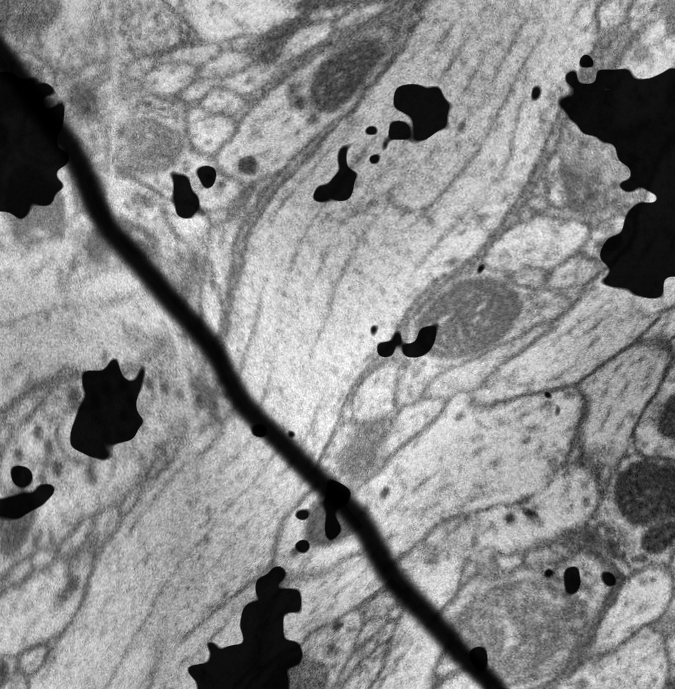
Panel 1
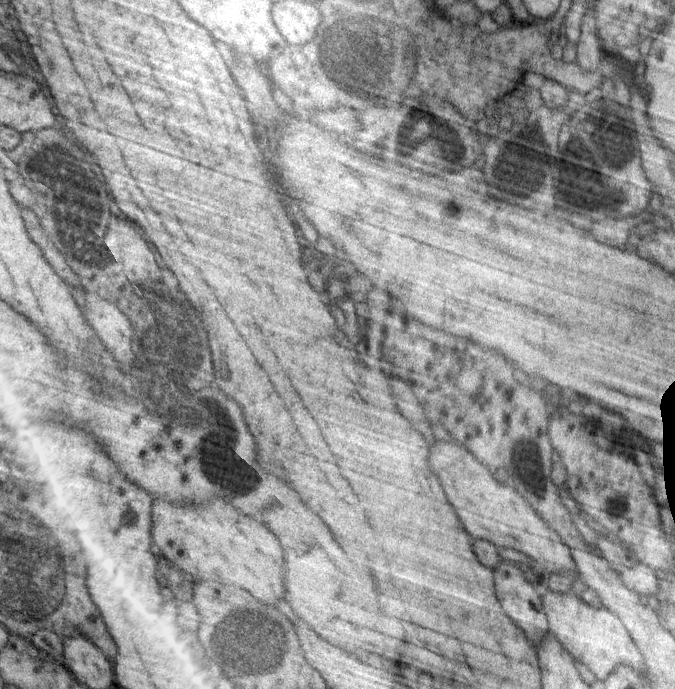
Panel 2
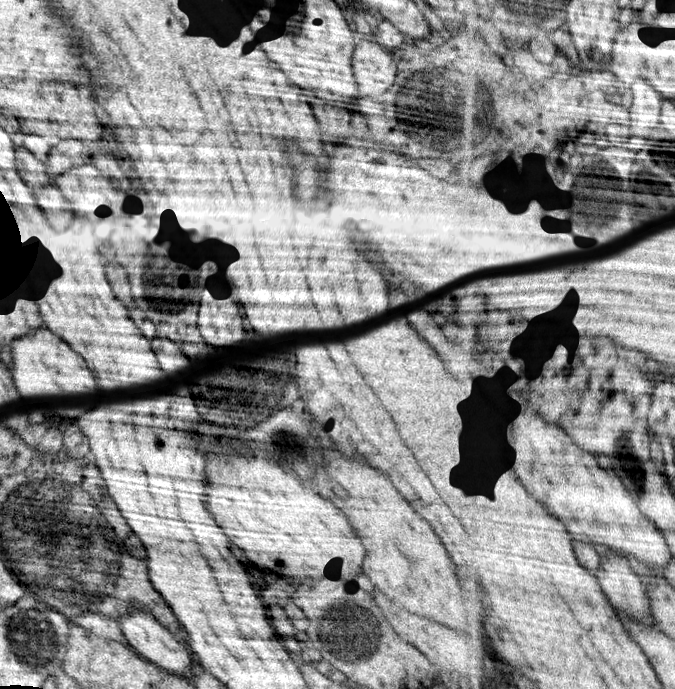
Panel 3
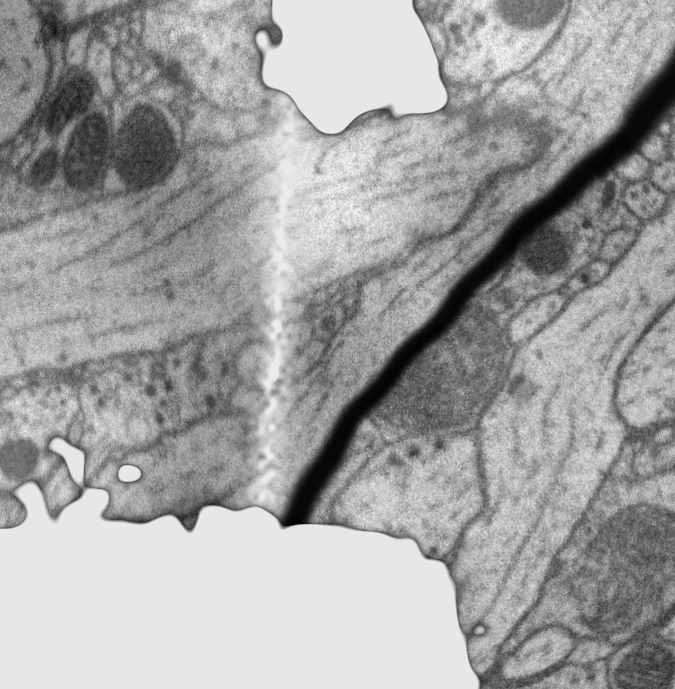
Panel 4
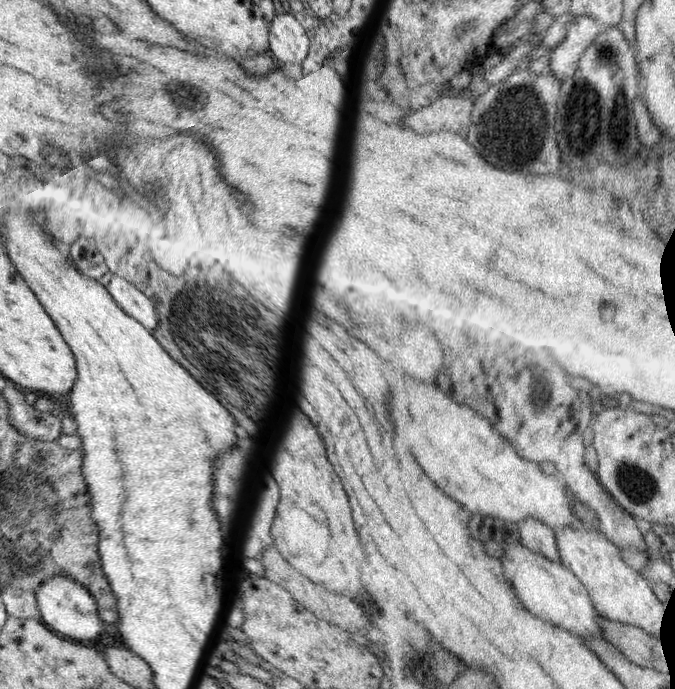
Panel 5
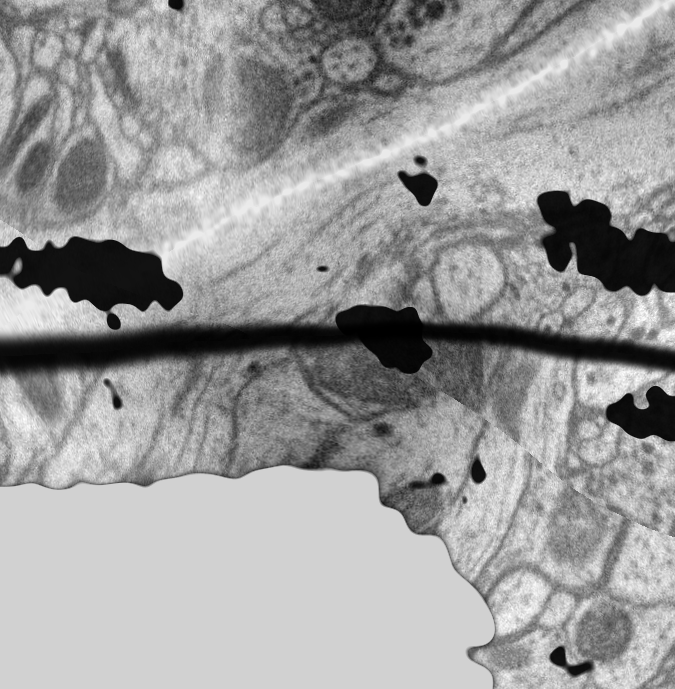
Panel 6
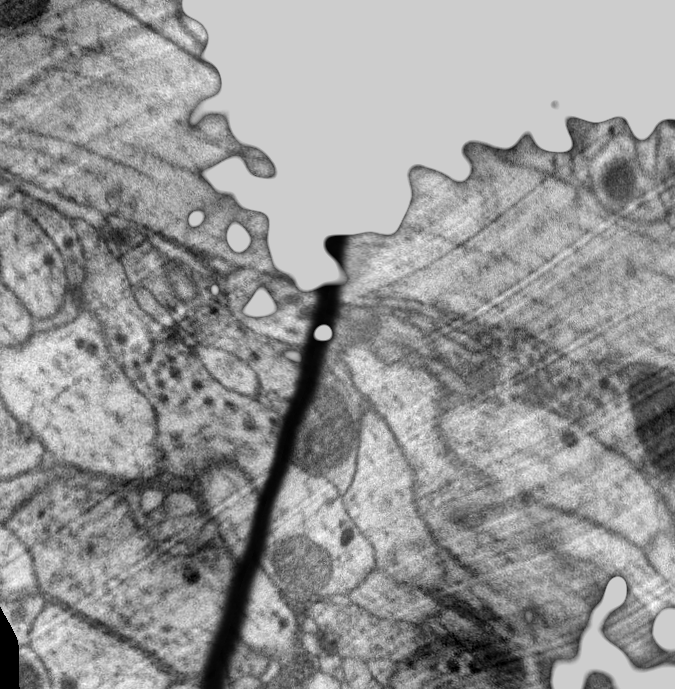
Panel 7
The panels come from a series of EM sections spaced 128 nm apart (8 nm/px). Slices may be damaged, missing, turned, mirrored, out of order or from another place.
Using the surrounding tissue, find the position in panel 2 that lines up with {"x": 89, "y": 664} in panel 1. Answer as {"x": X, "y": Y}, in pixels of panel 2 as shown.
{"x": 435, "y": 562}

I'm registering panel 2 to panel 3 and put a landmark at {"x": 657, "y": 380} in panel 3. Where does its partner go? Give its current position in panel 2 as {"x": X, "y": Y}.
{"x": 561, "y": 410}

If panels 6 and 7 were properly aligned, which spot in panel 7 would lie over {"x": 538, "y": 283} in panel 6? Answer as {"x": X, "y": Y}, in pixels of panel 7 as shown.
{"x": 194, "y": 304}

